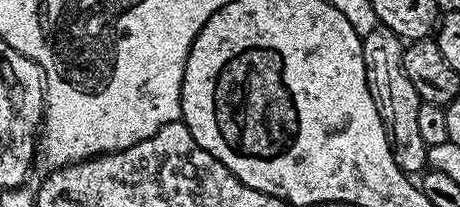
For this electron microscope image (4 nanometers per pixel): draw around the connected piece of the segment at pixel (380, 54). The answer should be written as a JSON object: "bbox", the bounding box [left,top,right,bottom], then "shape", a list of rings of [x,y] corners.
{"bbox":[362,25,429,176],"shape":[[[376,25],[368,35],[362,36],[362,40],[367,84],[371,90],[373,101],[377,105],[377,113],[385,125],[385,133],[393,153],[393,161],[397,161],[399,170],[404,175],[418,176],[428,166],[426,163],[429,149],[425,145],[425,141],[421,141],[421,133],[417,126],[417,109],[421,100],[417,89],[413,89],[409,77],[405,77],[405,69],[403,68],[404,40],[382,25]]]}

